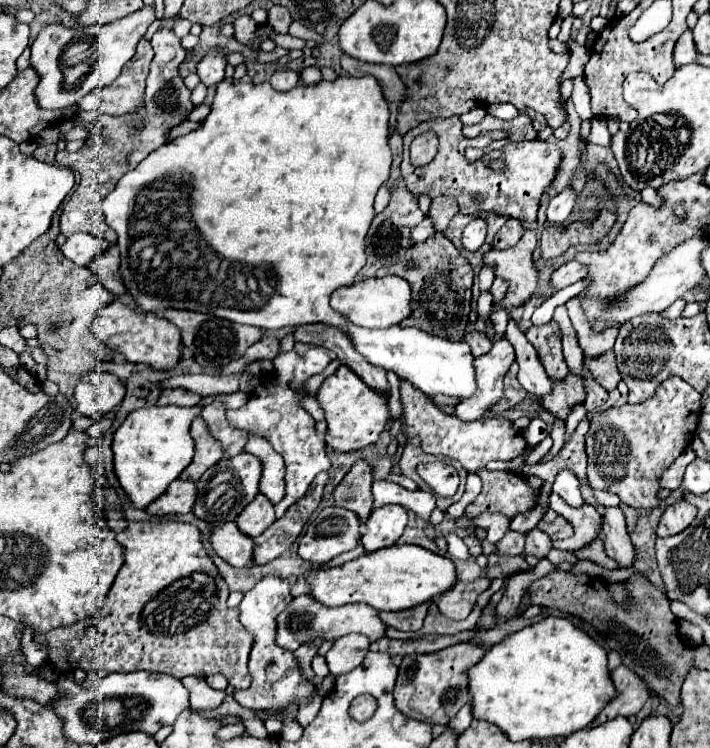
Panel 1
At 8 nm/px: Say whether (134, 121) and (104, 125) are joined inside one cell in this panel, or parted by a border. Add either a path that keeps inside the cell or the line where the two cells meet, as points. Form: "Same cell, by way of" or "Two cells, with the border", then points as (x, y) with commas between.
Same cell, by way of (119, 122)

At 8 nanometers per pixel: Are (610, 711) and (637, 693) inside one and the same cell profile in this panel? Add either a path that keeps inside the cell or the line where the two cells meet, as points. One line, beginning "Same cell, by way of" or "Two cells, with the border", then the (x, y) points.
Same cell, by way of (624, 698)

